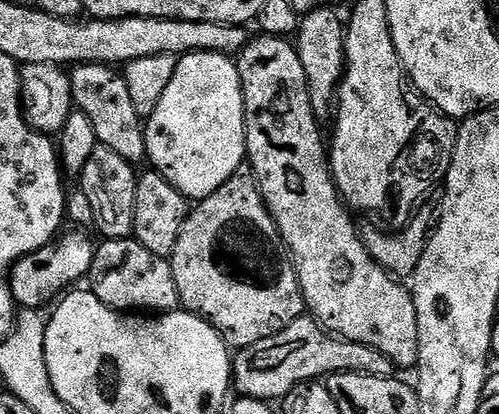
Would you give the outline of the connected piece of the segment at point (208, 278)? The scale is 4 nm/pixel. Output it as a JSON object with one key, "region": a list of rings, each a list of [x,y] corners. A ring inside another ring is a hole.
{"region":[[[249,167],[239,168],[228,182],[224,182],[224,186],[220,186],[220,190],[208,194],[191,207],[180,230],[180,238],[176,238],[176,250],[168,259],[172,278],[176,278],[181,307],[210,323],[231,349],[247,348],[256,342],[264,342],[264,338],[280,334],[280,330],[307,311],[290,252],[262,201],[262,191]]]}

